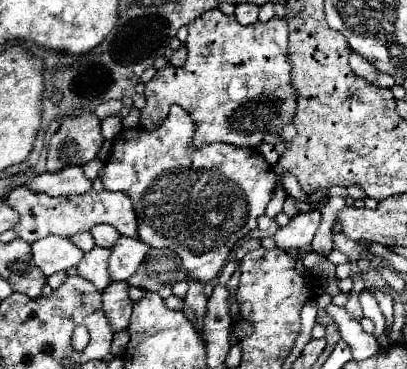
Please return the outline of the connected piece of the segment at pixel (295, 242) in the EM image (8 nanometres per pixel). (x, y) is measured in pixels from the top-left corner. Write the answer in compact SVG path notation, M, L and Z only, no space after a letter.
M317 208L299 212L291 218L291 222L285 228L279 228L279 232L273 236L277 242L277 248L289 250L289 248L305 248L311 244L317 228L321 222L321 212Z

